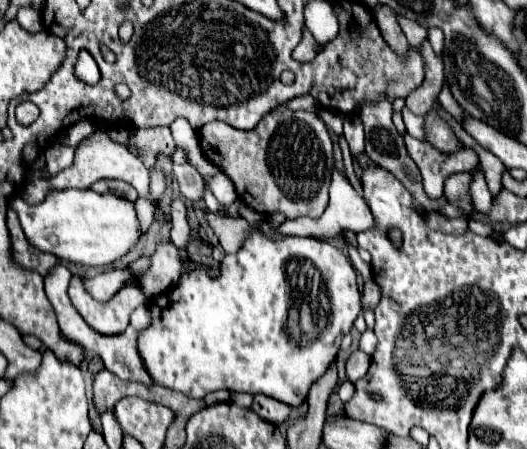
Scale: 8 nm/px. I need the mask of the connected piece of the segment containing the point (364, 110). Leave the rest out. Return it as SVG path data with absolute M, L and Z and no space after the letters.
M381 100L381 102L377 102L377 104L367 104L364 102L359 106L356 116L360 119L363 126L365 126L365 152L367 152L381 168L389 170L401 184L405 184L405 188L409 188L409 192L413 194L413 198L415 198L417 202L421 202L421 206L423 206L425 210L437 212L439 206L445 204L447 200L441 198L441 200L437 200L435 204L427 200L427 196L425 196L425 192L423 192L423 186L421 186L419 168L417 168L417 164L409 158L407 148L405 148L405 142L403 142L403 138L397 134L395 126L393 126L393 120L391 120L393 110L391 110L391 104L389 104L387 100Z

